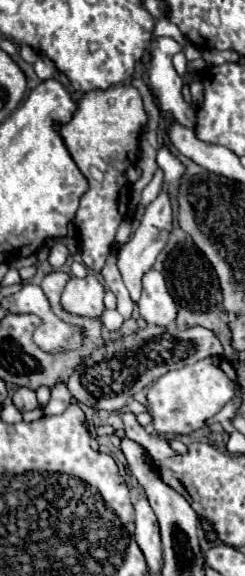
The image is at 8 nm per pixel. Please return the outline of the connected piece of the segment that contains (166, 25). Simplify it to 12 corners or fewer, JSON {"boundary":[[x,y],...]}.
{"boundary":[[156,18],[152,38],[170,36],[184,40],[184,34],[168,18]]}

